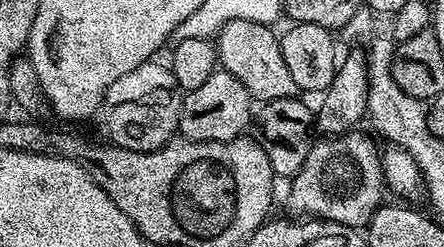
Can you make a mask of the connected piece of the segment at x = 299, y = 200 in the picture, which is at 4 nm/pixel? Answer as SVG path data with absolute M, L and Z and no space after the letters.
M362 129L344 135L322 137L311 146L304 165L289 180L290 207L298 217L327 219L340 225L365 228L379 207L383 206L382 157Z

